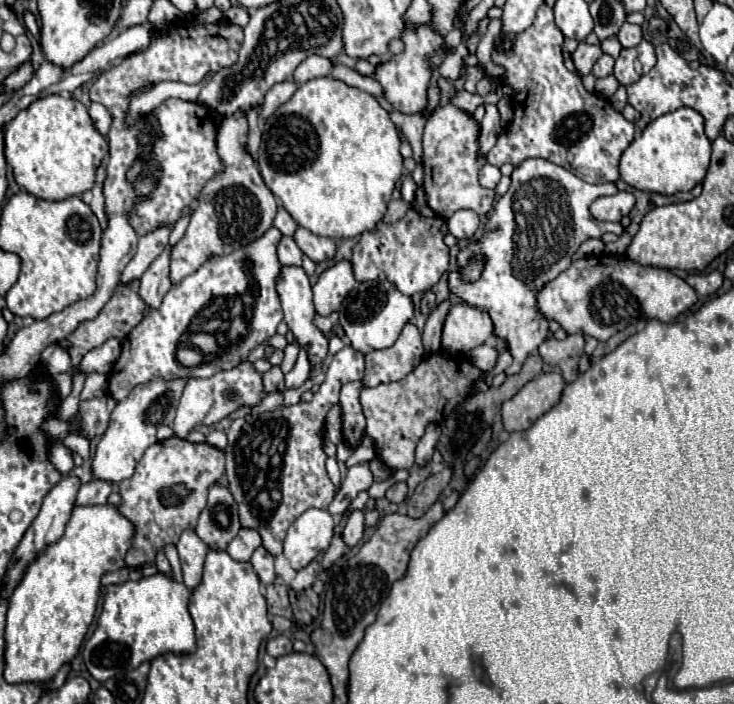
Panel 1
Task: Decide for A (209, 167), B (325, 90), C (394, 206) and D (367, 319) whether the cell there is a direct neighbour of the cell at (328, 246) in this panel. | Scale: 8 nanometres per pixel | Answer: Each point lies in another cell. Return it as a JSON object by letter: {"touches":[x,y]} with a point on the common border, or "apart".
{"A":"apart","B":{"touches":[316,233]},"C":"apart","D":"apart"}

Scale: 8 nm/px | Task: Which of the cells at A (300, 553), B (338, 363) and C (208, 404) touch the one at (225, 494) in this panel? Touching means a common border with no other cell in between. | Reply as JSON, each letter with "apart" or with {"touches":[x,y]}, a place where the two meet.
{"A":"apart","B":{"touches":[237,505]},"C":"apart"}

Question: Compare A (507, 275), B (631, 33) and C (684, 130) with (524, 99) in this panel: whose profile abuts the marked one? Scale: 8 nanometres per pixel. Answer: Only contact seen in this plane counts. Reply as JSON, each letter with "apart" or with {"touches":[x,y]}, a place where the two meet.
{"A":{"touches":[565,169]},"B":"apart","C":{"touches":[622,154]}}

